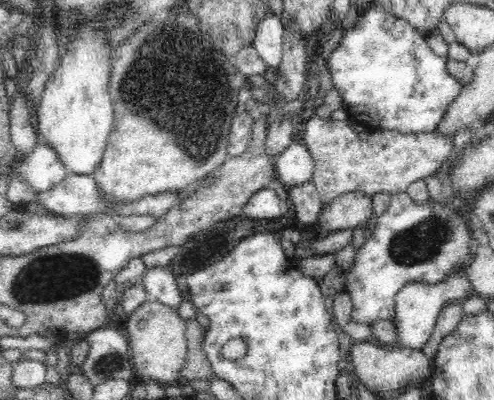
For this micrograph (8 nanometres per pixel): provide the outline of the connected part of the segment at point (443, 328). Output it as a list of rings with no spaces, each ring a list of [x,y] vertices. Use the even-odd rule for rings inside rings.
[[[456,300],[452,303],[444,304],[439,309],[433,332],[421,349],[431,360],[436,355],[443,337],[459,324],[463,316],[463,302],[462,300]]]

